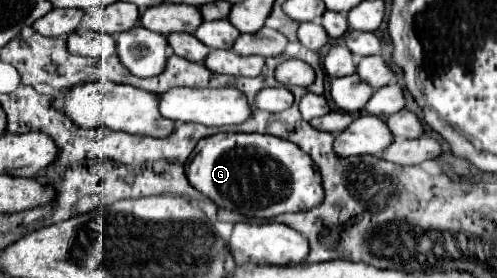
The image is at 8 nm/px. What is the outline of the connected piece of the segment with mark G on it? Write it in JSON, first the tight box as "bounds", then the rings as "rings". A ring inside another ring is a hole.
{"bounds":[187,133,323,219],"rings":[[[217,133],[213,137],[205,137],[197,143],[193,155],[189,157],[187,165],[187,179],[189,183],[213,199],[223,209],[235,209],[237,213],[249,219],[271,219],[281,213],[297,213],[307,211],[321,205],[323,187],[321,187],[321,173],[317,171],[313,159],[303,153],[295,143],[281,141],[273,135],[261,133]]]}

